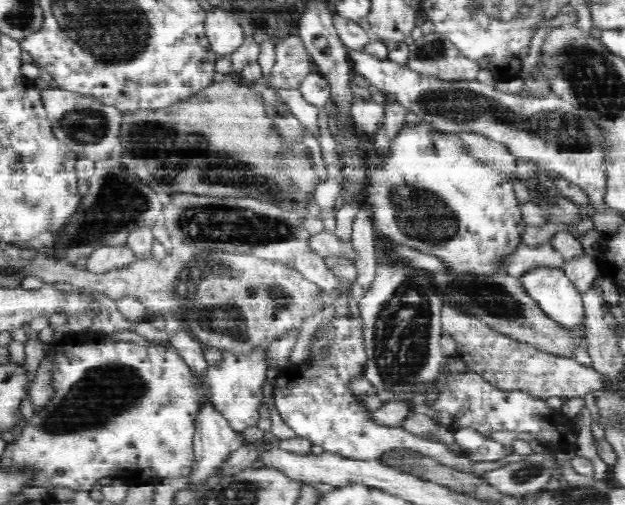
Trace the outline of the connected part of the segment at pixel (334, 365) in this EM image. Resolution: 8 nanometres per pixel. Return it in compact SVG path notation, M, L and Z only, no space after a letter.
M339 319L335 323L335 337L321 337L313 351L321 351L323 345L329 343L331 357L325 361L303 363L303 365L291 365L289 369L283 369L279 373L279 379L274 384L272 393L274 405L279 411L281 419L293 429L297 436L311 439L315 445L321 445L325 452L339 454L353 459L370 460L379 459L383 452L395 448L407 448L427 455L444 466L468 474L483 475L491 470L496 470L509 462L517 462L525 459L526 455L513 453L498 459L497 461L473 461L469 457L453 455L446 444L421 439L418 435L407 433L400 427L387 427L373 419L373 413L369 413L359 397L355 397L347 383L355 379L359 373L364 373L367 363L365 339L361 337L361 319L349 321Z

